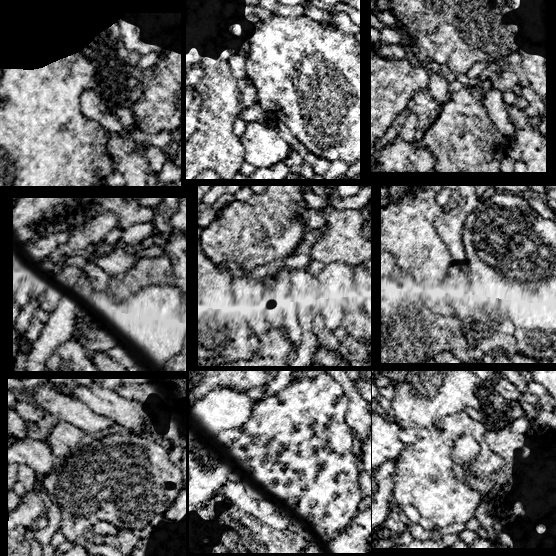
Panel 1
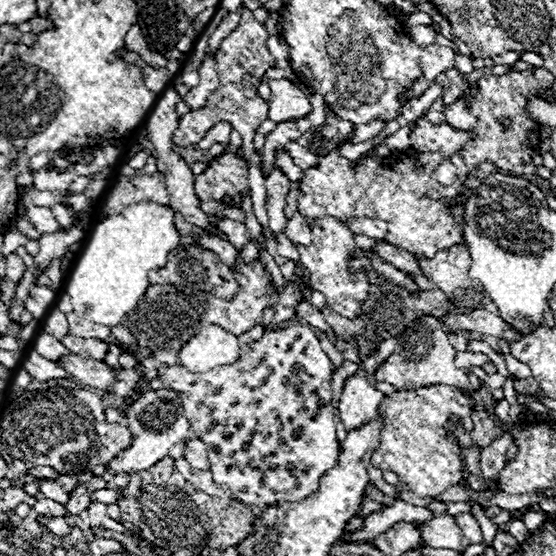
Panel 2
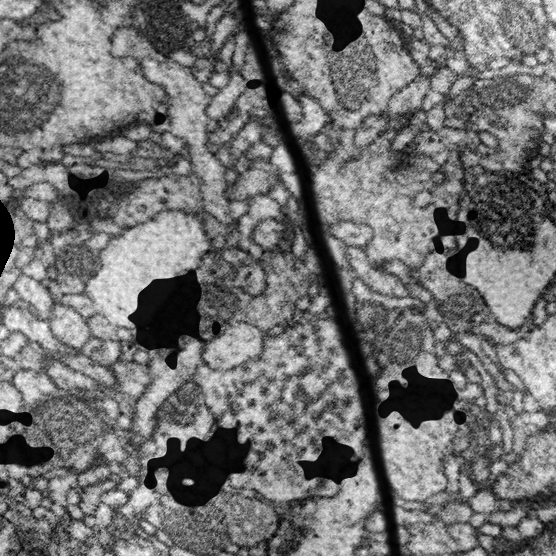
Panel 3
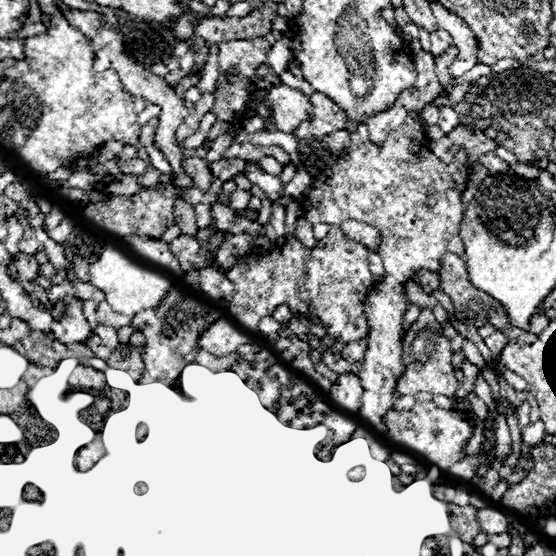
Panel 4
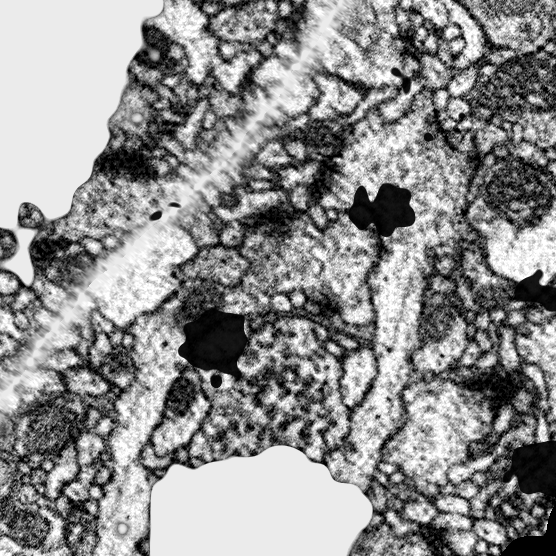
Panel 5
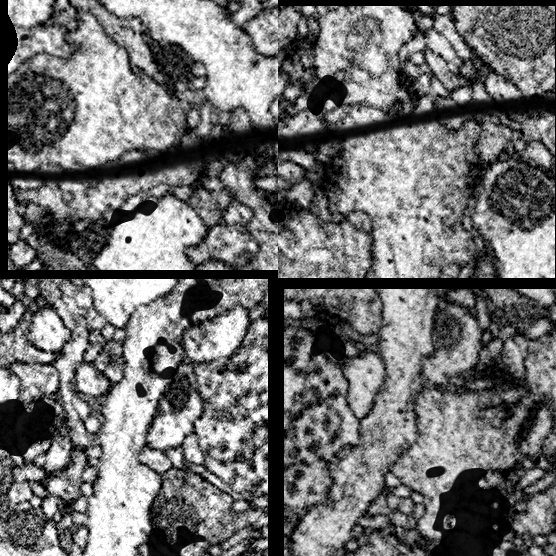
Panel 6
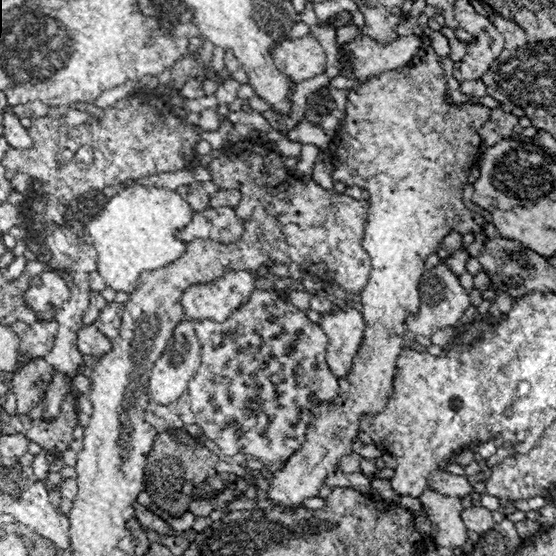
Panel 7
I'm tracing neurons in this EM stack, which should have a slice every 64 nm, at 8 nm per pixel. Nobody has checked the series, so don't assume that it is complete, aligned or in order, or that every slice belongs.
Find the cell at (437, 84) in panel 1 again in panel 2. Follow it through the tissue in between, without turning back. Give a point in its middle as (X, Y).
(465, 63)

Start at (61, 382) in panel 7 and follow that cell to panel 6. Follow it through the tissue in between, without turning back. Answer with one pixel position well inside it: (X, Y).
(60, 453)

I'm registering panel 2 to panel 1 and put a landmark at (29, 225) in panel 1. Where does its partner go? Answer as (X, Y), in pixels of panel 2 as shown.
(58, 146)

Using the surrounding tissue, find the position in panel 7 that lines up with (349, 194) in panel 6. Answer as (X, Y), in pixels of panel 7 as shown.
(350, 165)

